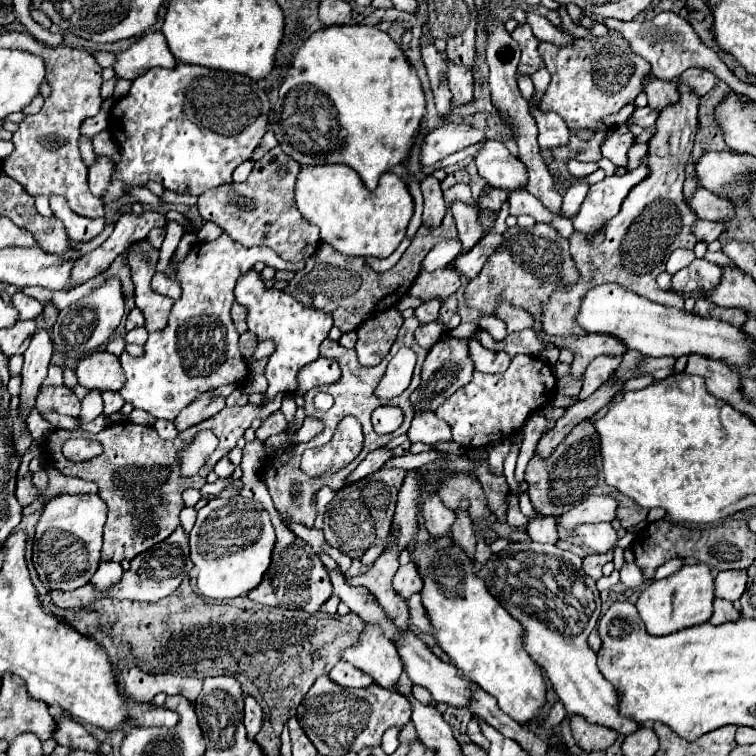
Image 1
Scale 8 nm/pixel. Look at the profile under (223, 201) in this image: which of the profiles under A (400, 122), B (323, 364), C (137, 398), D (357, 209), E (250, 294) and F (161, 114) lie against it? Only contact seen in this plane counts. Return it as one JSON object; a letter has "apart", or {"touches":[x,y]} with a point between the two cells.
{"A":{"touches":[289,156]},"B":"apart","C":{"touches":[260,245]},"D":{"touches":[299,209]},"E":"apart","F":{"touches":[213,187]}}

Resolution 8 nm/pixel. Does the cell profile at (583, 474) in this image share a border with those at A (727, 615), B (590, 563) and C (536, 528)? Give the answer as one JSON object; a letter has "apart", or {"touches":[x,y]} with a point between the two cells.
{"A":"apart","B":"apart","C":{"touches":[546,514]}}

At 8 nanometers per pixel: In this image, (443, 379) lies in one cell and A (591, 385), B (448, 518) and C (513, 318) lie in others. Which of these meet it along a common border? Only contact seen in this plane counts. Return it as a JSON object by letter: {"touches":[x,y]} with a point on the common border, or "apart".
{"A":"apart","B":"apart","C":"apart"}

